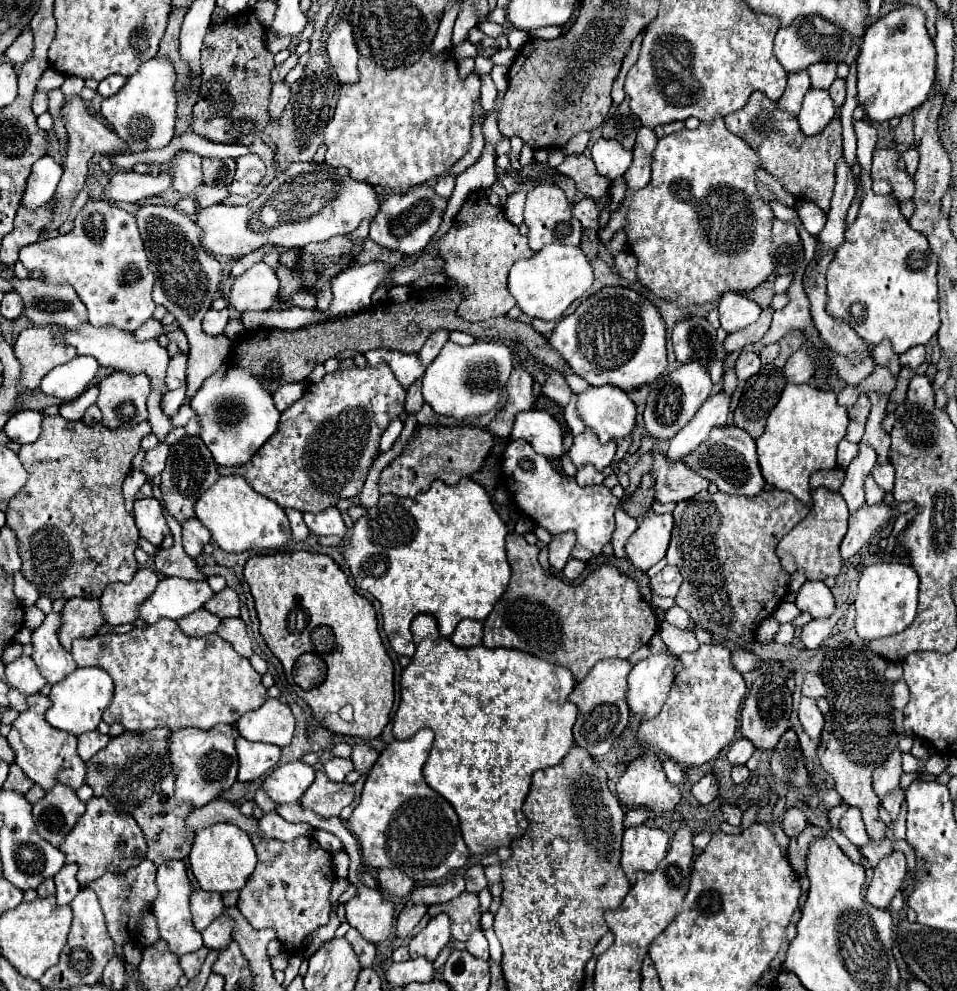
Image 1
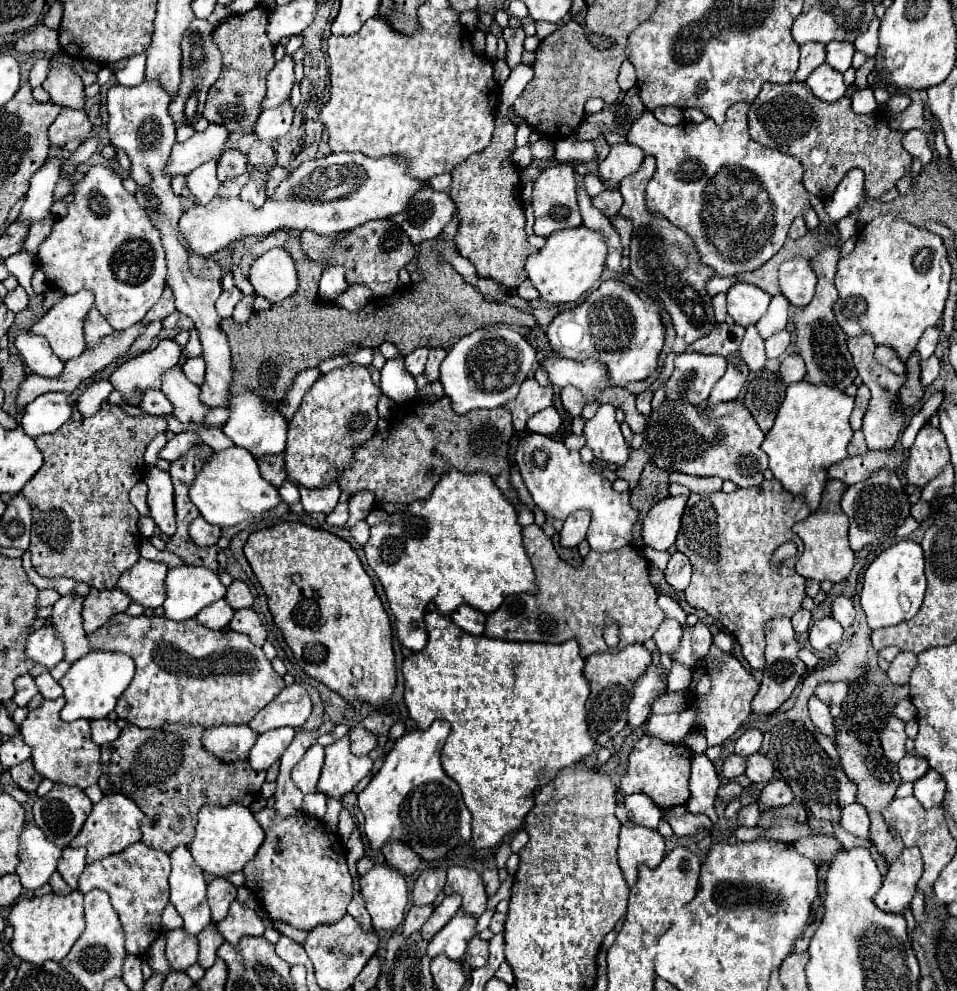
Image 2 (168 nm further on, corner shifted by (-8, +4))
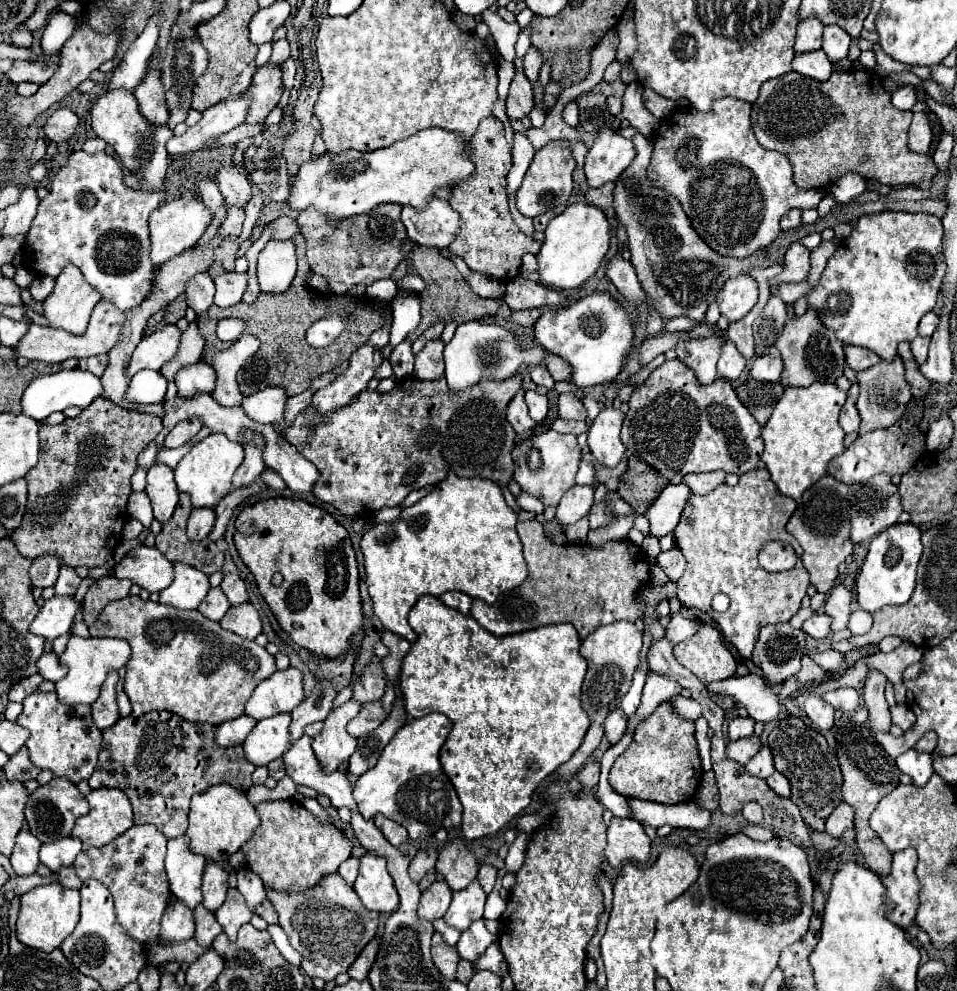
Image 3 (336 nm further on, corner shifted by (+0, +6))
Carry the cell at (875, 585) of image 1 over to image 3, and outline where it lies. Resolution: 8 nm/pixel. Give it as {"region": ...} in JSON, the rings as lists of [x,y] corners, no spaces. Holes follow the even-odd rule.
{"region":[[[895,524],[871,540],[867,558],[857,576],[857,602],[867,612],[877,612],[885,606],[903,606],[915,590],[915,570],[921,546],[921,530],[915,524]]]}

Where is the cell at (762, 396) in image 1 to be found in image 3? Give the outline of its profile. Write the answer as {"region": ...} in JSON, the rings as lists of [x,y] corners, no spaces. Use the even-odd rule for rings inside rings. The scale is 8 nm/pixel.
{"region":[[[749,376],[735,392],[737,392],[739,400],[743,402],[743,406],[753,414],[753,418],[761,426],[765,426],[777,400],[783,394],[783,386],[771,384],[771,382],[759,382]]]}

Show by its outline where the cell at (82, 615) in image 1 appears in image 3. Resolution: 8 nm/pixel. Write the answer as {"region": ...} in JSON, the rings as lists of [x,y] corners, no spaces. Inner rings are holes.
{"region":[[[105,576],[89,586],[85,598],[83,598],[83,620],[87,626],[91,626],[101,610],[113,602],[123,600],[129,596],[131,582],[129,580],[117,580],[115,576]]]}

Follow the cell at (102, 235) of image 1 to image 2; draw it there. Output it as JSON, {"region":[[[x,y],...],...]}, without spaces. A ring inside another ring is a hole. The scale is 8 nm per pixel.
{"region":[[[95,164],[89,172],[75,182],[73,202],[67,204],[67,216],[55,220],[51,234],[39,246],[37,264],[43,268],[47,282],[65,290],[65,294],[75,294],[79,288],[89,288],[95,294],[97,310],[107,318],[115,330],[129,328],[143,320],[143,316],[155,306],[165,288],[165,250],[161,246],[159,230],[147,218],[147,212],[137,204],[135,196],[123,186],[119,174],[111,168]]]}

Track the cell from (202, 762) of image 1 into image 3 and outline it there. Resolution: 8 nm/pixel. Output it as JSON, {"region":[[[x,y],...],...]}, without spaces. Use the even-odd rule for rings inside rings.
{"region":[[[239,716],[237,720],[223,722],[221,726],[215,728],[215,744],[229,748],[229,746],[239,746],[247,738],[247,734],[253,730],[257,722],[251,720],[249,716]]]}

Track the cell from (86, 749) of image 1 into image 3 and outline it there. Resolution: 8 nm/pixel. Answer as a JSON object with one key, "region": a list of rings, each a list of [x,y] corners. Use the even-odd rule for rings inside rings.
{"region":[[[109,672],[103,684],[103,696],[99,696],[99,700],[91,706],[91,716],[99,730],[111,728],[119,720],[117,702],[115,702],[115,684],[117,684],[117,672]]]}

